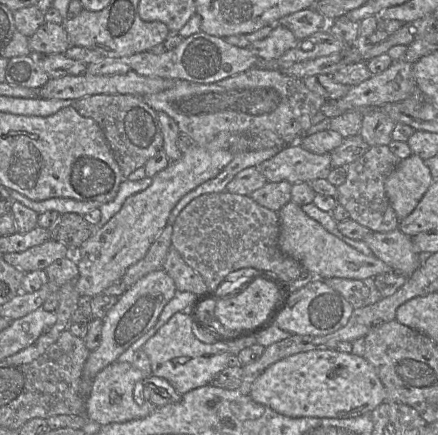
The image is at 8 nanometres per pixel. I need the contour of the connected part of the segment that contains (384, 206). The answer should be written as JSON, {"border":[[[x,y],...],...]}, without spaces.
{"border":[[[377,145],[370,146],[359,159],[346,166],[346,180],[336,187],[336,200],[347,210],[350,219],[373,232],[390,232],[398,228],[398,217],[385,192],[385,180],[398,161],[387,145]]]}

